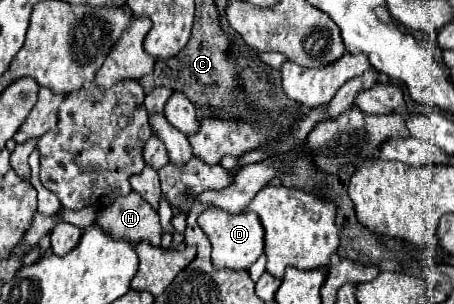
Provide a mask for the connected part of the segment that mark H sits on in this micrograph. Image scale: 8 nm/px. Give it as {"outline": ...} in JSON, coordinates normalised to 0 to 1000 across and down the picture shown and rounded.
{"outline":[[[297,632],[280,645],[262,645],[249,671],[218,691],[218,717],[209,717],[231,763],[262,789],[297,796],[333,796],[350,803],[359,750],[350,737],[346,697]]]}

